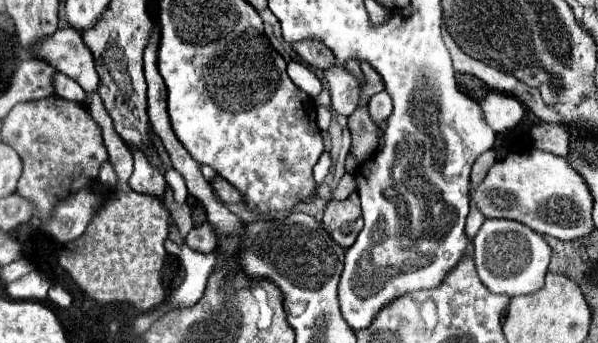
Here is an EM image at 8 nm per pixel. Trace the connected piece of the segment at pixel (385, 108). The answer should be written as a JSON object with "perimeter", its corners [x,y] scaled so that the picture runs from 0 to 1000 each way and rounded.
{"perimeter":[[[637,265],[617,289],[617,335],[630,370],[637,370],[647,353],[647,341],[654,335],[654,312],[657,312],[654,283],[644,265]]]}

